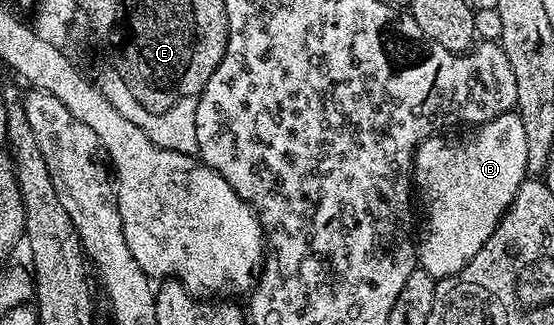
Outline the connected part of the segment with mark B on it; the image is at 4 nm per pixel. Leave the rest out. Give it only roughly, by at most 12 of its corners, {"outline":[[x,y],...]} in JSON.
{"outline":[[514,111],[415,150],[417,263],[457,273],[528,178]]}

